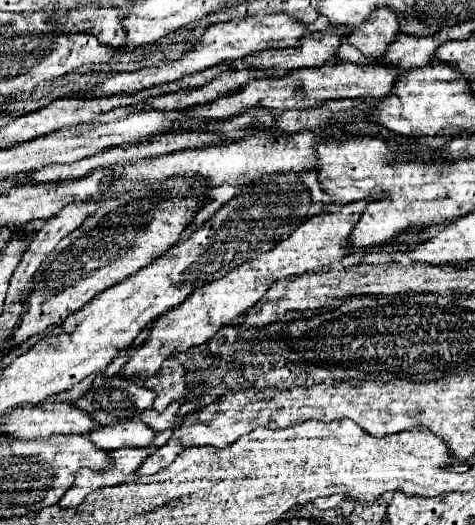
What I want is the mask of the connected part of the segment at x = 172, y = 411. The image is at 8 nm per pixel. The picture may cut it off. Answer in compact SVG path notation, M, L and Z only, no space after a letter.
M180 402L170 404L164 412L156 412L154 408L152 408L152 410L146 410L146 412L140 414L140 418L142 418L148 426L156 428L156 432L176 430L176 428L184 422L184 416L180 416L178 410L180 410Z

